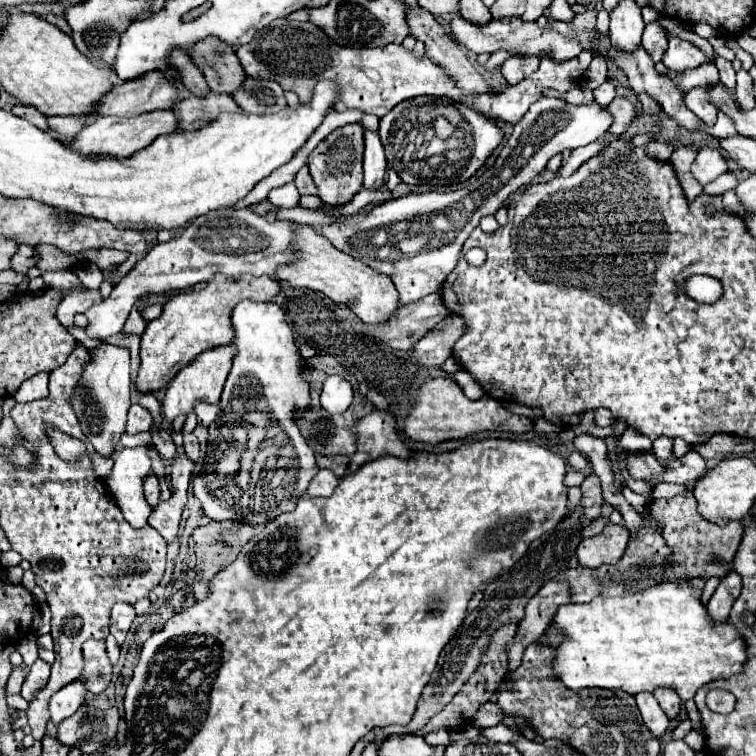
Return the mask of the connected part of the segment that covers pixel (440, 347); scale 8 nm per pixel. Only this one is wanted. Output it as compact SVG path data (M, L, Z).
M447 315L437 327L427 331L415 347L409 351L409 355L415 359L415 363L423 367L441 367L449 357L453 343L463 333L465 323L457 315Z

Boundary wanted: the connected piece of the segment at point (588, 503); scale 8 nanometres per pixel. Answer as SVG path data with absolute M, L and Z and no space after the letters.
M595 473L587 475L585 481L581 483L581 491L583 491L583 499L581 499L583 519L585 521L597 519L601 515L601 505L603 505L603 491L599 485L599 477L595 477Z

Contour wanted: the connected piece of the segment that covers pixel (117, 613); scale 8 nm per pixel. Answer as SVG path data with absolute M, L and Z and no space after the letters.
M117 603L113 607L113 611L111 611L111 635L115 637L117 645L123 645L133 619L135 619L135 609L131 605Z

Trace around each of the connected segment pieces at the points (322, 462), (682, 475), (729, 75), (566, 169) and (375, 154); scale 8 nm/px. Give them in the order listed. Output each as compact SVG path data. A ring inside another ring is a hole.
M333 455L333 457L321 457L317 461L319 469L329 469L333 471L337 477L343 477L345 471L347 471L347 463L349 463L349 457L343 457L343 455Z
M689 451L681 459L673 459L667 463L665 475L653 477L651 485L665 481L665 483L677 483L677 485L695 485L703 475L707 473L707 463L697 451Z
M717 57L715 59L715 65L719 69L719 81L727 87L727 89L733 89L735 87L735 71L731 67L731 61L723 59L723 57Z
M607 131L607 133L605 133L603 137L599 137L595 143L585 145L585 147L579 147L579 149L573 149L573 151L571 151L571 157L561 165L559 175L561 175L561 177L573 175L573 173L583 165L583 163L587 163L591 157L599 155L603 149L607 149L611 141L615 141L615 135Z
M365 129L363 169L365 169L363 187L367 187L367 189L379 189L383 185L387 161L385 161L385 151L383 151L383 143L379 139L379 133L371 131L371 129Z

